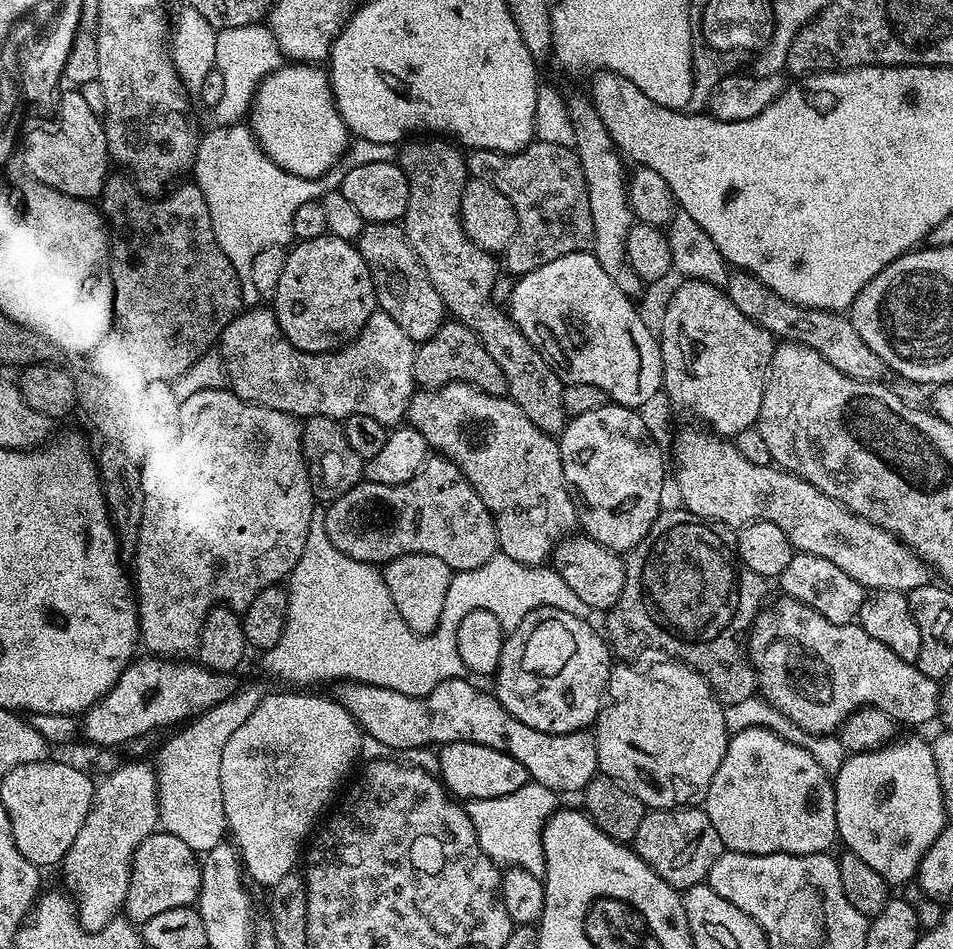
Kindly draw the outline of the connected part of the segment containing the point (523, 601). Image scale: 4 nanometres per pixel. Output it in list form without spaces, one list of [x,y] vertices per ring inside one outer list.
[[[314,518],[310,522],[310,530],[306,534],[306,546],[302,550],[302,558],[294,566],[288,593],[288,621],[282,632],[282,638],[272,648],[263,653],[264,668],[276,676],[289,676],[292,680],[328,680],[331,676],[340,682],[359,682],[377,684],[390,690],[398,690],[411,696],[425,696],[447,680],[454,680],[465,675],[466,669],[456,649],[456,631],[462,618],[474,610],[490,610],[494,618],[505,630],[511,630],[530,614],[530,610],[538,610],[542,606],[554,606],[558,610],[566,610],[575,616],[587,617],[590,609],[566,582],[556,573],[552,566],[533,566],[516,562],[514,558],[497,554],[482,566],[474,570],[455,573],[450,582],[450,590],[446,590],[446,606],[436,631],[427,634],[413,634],[406,622],[398,614],[396,603],[390,598],[390,590],[386,586],[379,567],[363,564],[338,550],[324,529],[323,519]]]

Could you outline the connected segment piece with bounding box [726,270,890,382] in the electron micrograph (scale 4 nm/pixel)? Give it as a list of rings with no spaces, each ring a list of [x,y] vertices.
[[[739,270],[733,271],[728,277],[726,287],[728,297],[758,326],[767,328],[773,337],[784,342],[794,344],[805,344],[810,350],[818,350],[834,370],[842,370],[850,378],[859,380],[875,380],[877,382],[887,381],[890,369],[866,342],[854,330],[851,319],[847,315],[822,308],[800,308],[797,304],[791,304],[786,298],[774,294],[770,286],[766,286],[756,276]]]

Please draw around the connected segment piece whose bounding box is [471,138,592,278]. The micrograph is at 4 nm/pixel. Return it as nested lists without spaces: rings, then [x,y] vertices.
[[[541,138],[522,154],[506,154],[498,150],[477,148],[471,153],[473,173],[486,182],[494,182],[494,186],[502,186],[502,190],[510,190],[514,198],[518,198],[518,206],[522,214],[522,222],[518,226],[518,234],[510,242],[512,257],[508,260],[508,268],[513,277],[525,276],[527,272],[538,270],[538,266],[546,266],[554,258],[571,252],[587,252],[592,246],[592,218],[590,202],[586,196],[584,185],[584,169],[580,166],[580,157],[575,147],[563,140]]]

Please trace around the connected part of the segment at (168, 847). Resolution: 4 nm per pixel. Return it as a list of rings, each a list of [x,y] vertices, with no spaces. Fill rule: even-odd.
[[[157,830],[147,836],[134,850],[132,873],[124,898],[123,915],[137,926],[143,926],[154,914],[162,910],[187,908],[197,903],[200,895],[200,864],[197,853],[193,852],[182,838]]]

